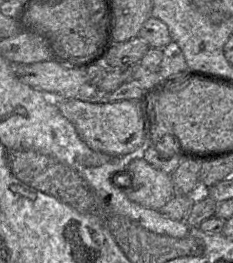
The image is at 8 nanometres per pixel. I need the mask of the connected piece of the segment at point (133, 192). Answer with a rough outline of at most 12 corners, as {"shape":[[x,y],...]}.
{"shape":[[128,158],[113,185],[148,209],[173,197],[171,175]]}

